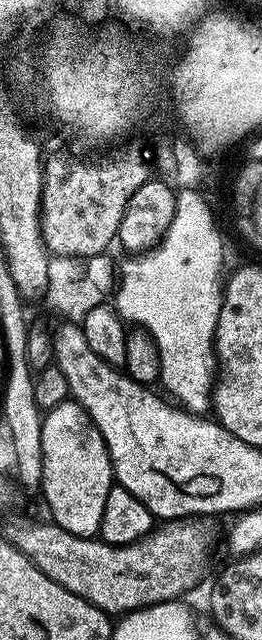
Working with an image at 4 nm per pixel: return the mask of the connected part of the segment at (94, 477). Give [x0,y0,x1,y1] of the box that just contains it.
[40,398,115,537]

